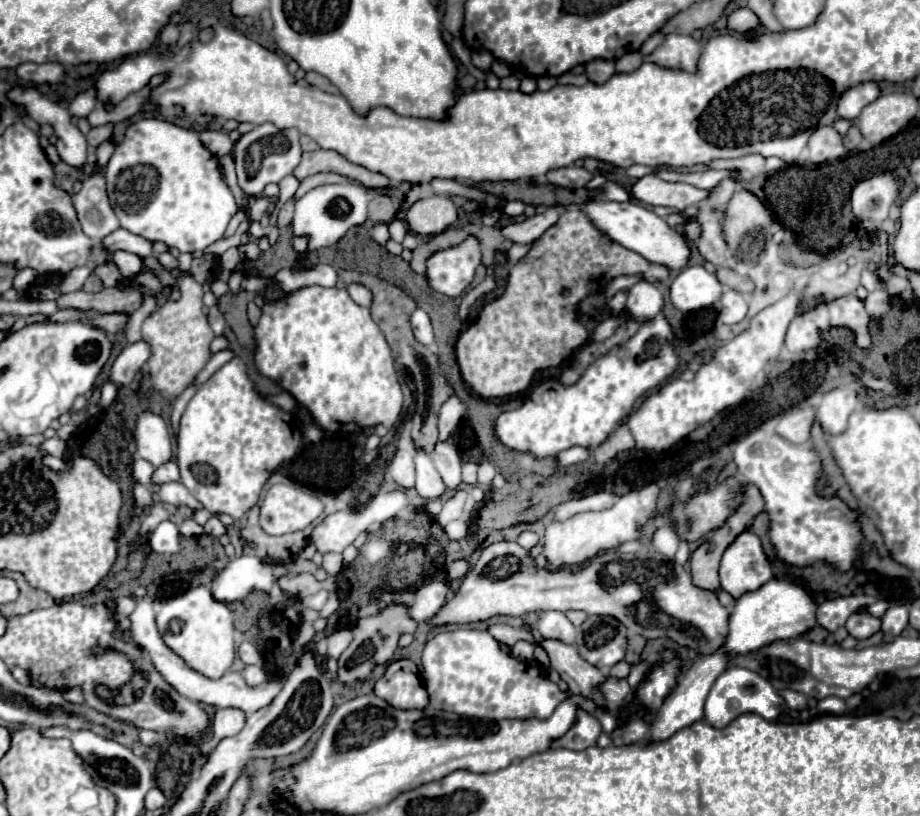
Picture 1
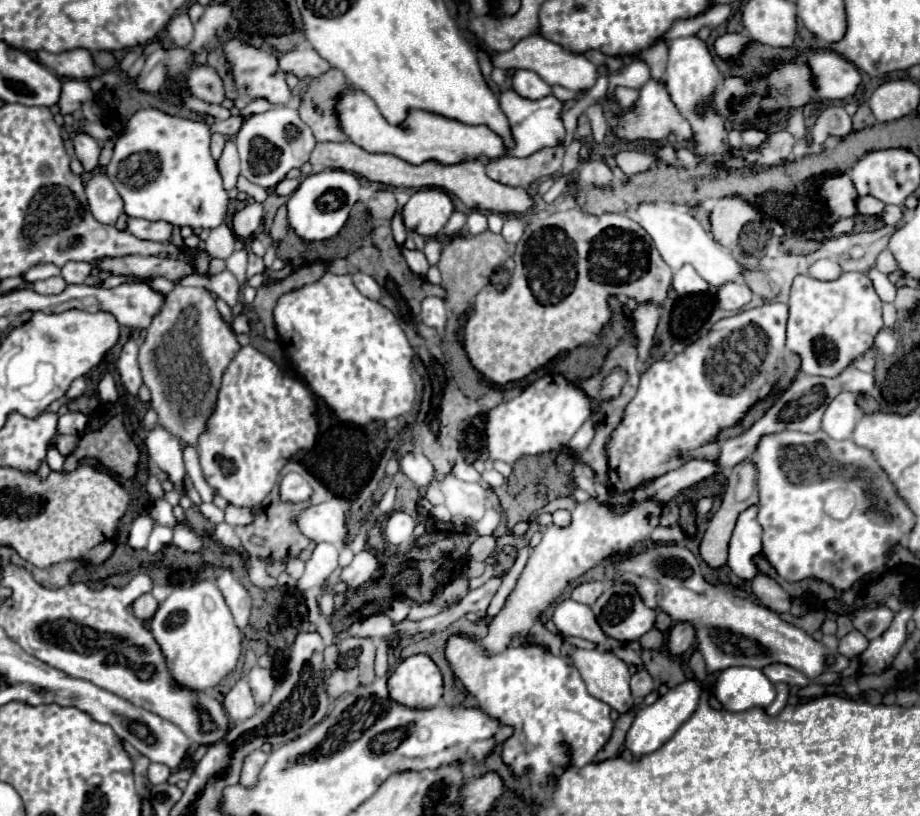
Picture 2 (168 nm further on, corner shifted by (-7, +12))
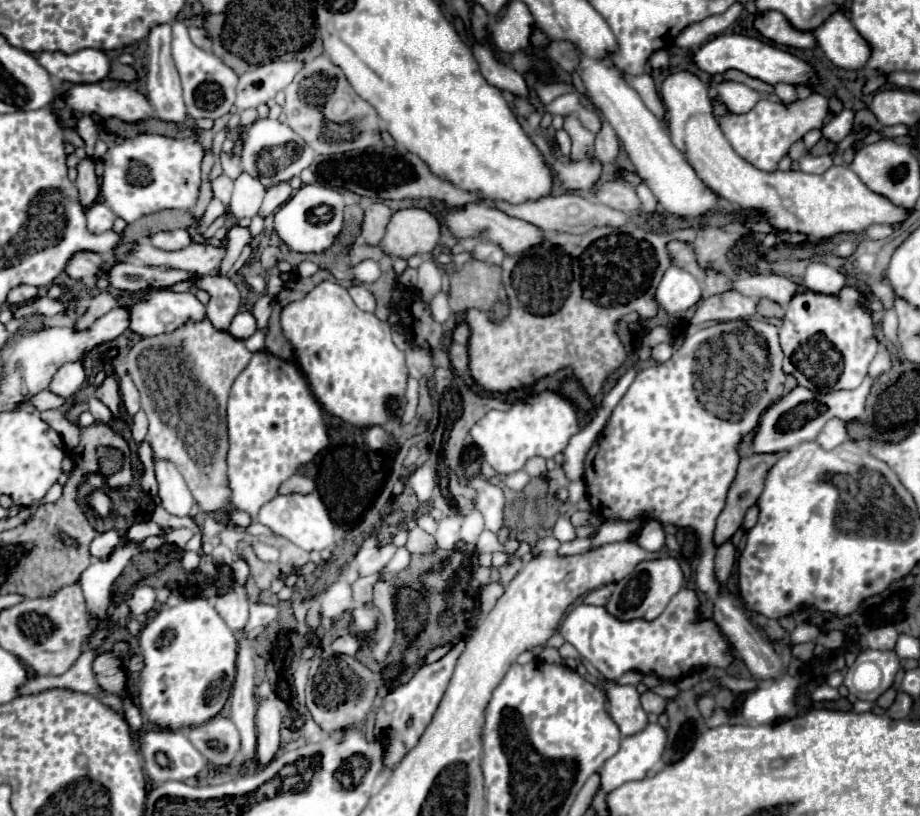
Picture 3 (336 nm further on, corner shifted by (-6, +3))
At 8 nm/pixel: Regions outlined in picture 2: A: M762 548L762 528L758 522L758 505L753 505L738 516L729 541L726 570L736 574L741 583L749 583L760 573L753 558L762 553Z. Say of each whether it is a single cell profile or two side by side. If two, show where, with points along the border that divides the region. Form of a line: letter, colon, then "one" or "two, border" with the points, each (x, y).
A: one

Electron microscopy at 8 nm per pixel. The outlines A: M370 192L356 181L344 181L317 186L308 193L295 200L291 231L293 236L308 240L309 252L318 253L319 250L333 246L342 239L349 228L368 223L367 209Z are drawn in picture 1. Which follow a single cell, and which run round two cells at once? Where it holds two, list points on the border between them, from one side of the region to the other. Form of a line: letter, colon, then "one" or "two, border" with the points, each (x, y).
A: one

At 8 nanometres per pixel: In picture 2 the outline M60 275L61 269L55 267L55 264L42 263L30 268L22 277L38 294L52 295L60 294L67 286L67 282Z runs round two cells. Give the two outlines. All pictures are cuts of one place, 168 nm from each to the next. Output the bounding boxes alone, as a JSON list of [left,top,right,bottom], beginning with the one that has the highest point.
[[22,263,61,285],[30,276,67,295]]

